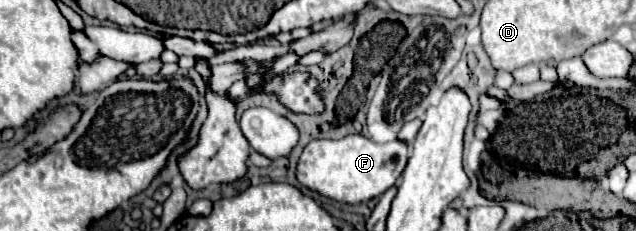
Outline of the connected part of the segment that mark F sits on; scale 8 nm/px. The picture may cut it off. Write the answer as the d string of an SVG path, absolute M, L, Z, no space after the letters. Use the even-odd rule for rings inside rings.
M351 134L341 140L311 140L299 156L297 182L325 198L345 204L359 204L381 196L387 188L391 188L405 164L407 144L401 140L377 144L361 134Z

